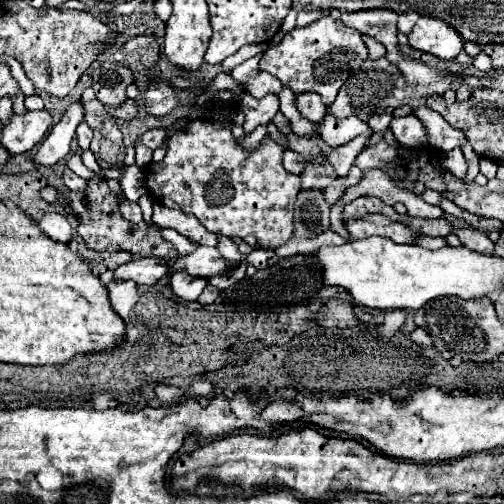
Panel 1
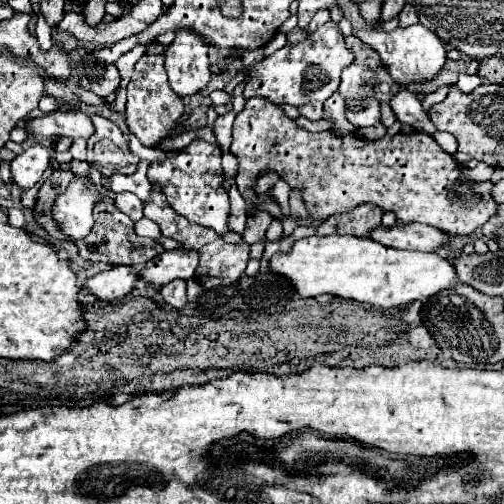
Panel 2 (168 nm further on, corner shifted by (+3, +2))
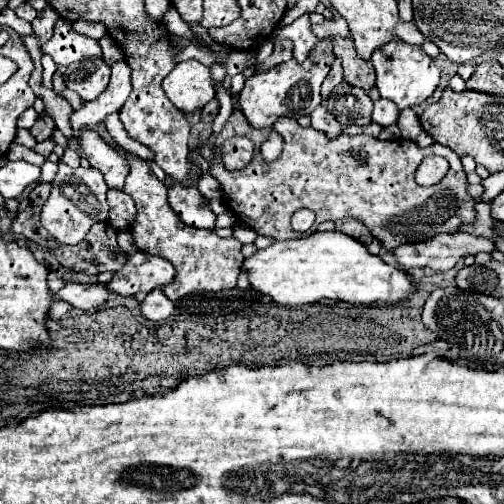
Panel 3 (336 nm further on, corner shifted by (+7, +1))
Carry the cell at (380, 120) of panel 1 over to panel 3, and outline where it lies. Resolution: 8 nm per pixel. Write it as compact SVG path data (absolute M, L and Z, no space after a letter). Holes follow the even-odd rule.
M341 82L325 100L327 110L341 122L341 124L371 124L371 110L373 100L367 96L365 90L357 86L349 86Z

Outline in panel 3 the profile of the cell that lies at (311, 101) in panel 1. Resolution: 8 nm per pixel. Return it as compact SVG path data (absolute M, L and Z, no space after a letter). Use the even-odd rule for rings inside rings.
M319 104L313 112L311 112L311 126L317 128L319 132L327 134L329 138L339 138L343 134L343 126L327 112L327 108L323 104Z

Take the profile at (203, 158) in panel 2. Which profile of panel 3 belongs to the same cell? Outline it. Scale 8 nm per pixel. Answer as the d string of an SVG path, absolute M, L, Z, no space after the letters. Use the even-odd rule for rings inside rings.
M195 182L191 186L173 184L169 188L169 204L187 226L205 228L205 230L215 228L215 218L217 216L207 208L207 202L199 194Z

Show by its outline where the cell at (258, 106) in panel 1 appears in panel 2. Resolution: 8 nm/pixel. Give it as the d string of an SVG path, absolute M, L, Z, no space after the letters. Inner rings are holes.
M261 97L247 99L245 109L237 113L231 153L239 157L235 183L243 197L255 199L251 187L257 175L269 169L277 171L291 189L303 189L309 209L309 217L301 221L303 225L319 225L329 215L349 211L361 203L375 203L383 211L393 211L403 223L417 221L451 235L469 235L483 227L499 205L491 195L491 181L465 179L459 173L459 163L425 133L385 135L371 143L355 135L337 137L331 131L309 133Z

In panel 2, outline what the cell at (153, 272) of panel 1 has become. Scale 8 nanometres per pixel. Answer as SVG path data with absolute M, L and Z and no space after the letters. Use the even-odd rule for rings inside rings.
M113 265L109 271L103 271L87 279L85 287L103 301L115 301L131 293L137 281L139 273L135 269L129 269L127 265Z

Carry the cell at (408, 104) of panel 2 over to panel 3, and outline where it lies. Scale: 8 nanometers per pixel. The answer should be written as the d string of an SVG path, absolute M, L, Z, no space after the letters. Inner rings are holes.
M375 100L375 108L373 108L373 114L371 114L371 120L379 126L391 126L397 122L397 116L399 116L399 110L397 106L393 106L393 102L389 100Z

